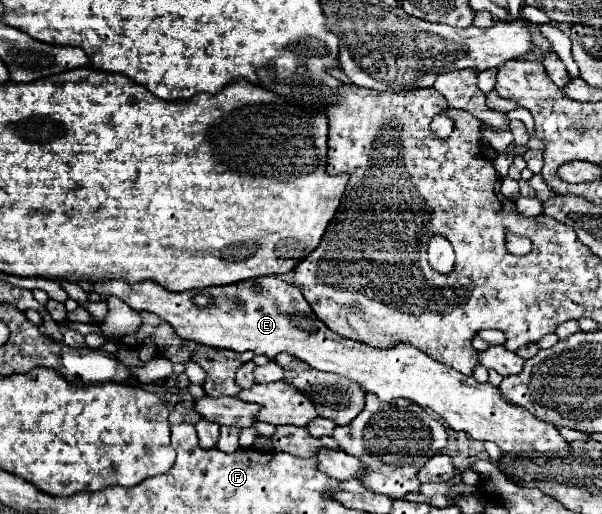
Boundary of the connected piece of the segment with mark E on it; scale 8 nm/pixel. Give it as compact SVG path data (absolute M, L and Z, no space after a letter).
M279 276L253 278L229 286L209 286L187 292L171 292L155 280L139 284L107 280L93 284L93 292L101 296L117 296L137 312L151 312L159 316L173 326L177 336L185 340L233 352L251 350L267 358L287 352L315 370L343 374L359 382L367 392L377 394L379 400L391 402L395 398L407 398L421 408L437 412L449 428L463 430L473 440L495 442L501 452L519 454L531 450L569 450L569 444L561 438L555 426L535 418L525 408L507 402L499 388L489 382L477 384L473 376L465 376L409 344L397 344L395 348L381 350L335 334L313 314L299 288Z

